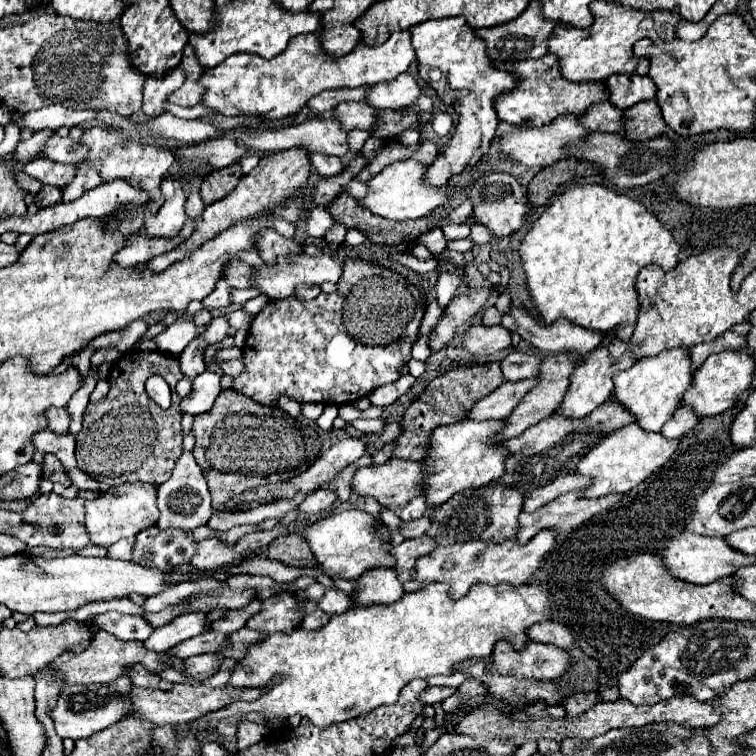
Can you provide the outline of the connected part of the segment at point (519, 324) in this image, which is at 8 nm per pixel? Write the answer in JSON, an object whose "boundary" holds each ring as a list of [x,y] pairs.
{"boundary":[[[510,307],[510,313],[504,315],[504,327],[514,329],[524,341],[542,349],[542,351],[572,351],[578,357],[586,357],[592,353],[604,339],[602,333],[578,327],[570,321],[554,321],[552,325],[540,325],[538,319],[530,317],[526,309]]]}

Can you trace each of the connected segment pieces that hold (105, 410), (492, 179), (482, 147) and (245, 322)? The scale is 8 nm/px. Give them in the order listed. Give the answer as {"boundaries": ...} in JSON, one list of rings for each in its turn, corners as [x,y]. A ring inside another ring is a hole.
{"boundaries":[[[[128,351],[116,365],[110,367],[110,391],[98,403],[88,403],[84,427],[76,435],[76,461],[78,467],[106,487],[124,483],[164,483],[174,469],[176,459],[182,455],[182,413],[176,383],[182,379],[178,361],[172,355],[154,351]],[[160,375],[172,389],[170,409],[160,409],[144,391],[148,377]]],[[[490,173],[476,179],[470,187],[470,201],[474,205],[472,217],[476,219],[476,223],[484,225],[496,237],[506,237],[518,231],[526,219],[526,211],[530,209],[524,187],[516,181],[516,177],[508,173]]],[[[464,17],[424,21],[410,27],[410,35],[418,61],[418,75],[424,79],[430,69],[440,69],[442,79],[428,85],[436,91],[442,103],[454,107],[454,111],[458,113],[458,125],[452,139],[424,175],[424,183],[432,187],[444,187],[454,175],[460,175],[466,167],[476,165],[488,151],[494,139],[494,129],[498,127],[494,99],[500,93],[512,91],[516,87],[516,77],[492,67],[488,53],[484,53],[484,41],[474,35],[474,29],[468,29]]],[[[242,309],[227,314],[227,317],[232,328],[236,330],[246,329],[247,331],[250,329],[250,325],[253,319],[253,317],[250,317],[250,315],[242,311]]]]}

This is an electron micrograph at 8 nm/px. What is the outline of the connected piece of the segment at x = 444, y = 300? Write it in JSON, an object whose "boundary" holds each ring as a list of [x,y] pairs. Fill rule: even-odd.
{"boundary":[[[452,273],[440,275],[440,281],[436,285],[436,299],[440,309],[444,309],[450,303],[458,287],[460,287],[460,279],[456,279],[456,275]]]}

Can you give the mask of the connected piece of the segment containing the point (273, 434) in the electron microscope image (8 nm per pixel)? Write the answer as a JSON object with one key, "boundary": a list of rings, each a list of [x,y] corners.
{"boundary":[[[224,389],[216,397],[208,413],[194,417],[192,433],[196,437],[192,453],[198,467],[204,473],[204,479],[212,493],[212,505],[216,509],[220,509],[220,505],[228,501],[228,497],[240,497],[240,493],[254,489],[256,485],[270,485],[272,481],[284,481],[284,477],[294,477],[296,473],[302,471],[300,467],[304,463],[312,463],[316,459],[322,445],[320,437],[316,435],[314,423],[310,423],[308,419],[304,417],[294,419],[282,409],[264,409],[264,405],[252,401],[242,393],[236,393],[234,389]]]}

